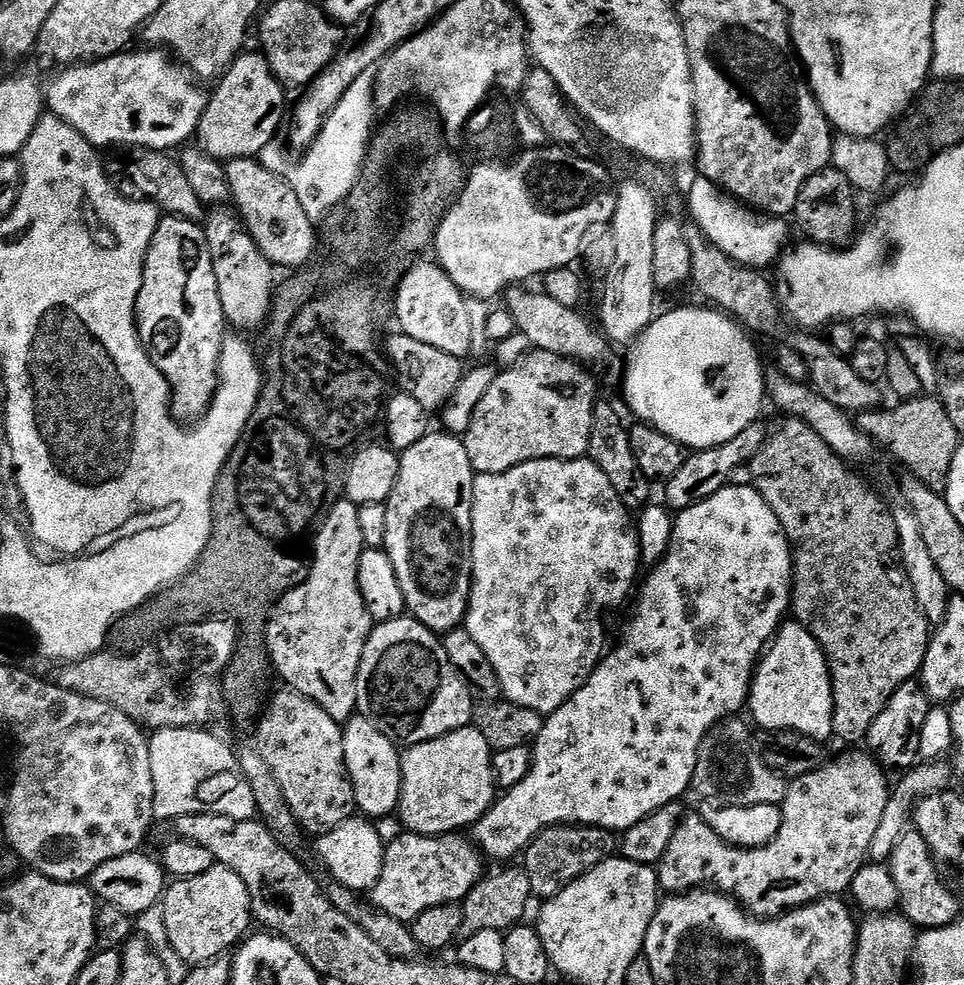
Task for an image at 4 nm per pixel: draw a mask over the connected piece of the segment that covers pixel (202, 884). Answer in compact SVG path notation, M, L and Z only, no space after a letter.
M213 863L212 868L206 870L206 874L198 874L185 880L173 879L165 887L162 907L166 938L170 938L170 946L174 946L178 958L182 958L189 966L209 964L211 960L221 959L225 954L231 953L249 935L248 927L253 927L254 924L252 899L250 890L246 890L246 882L242 882L242 878L234 874L234 870L217 863Z

